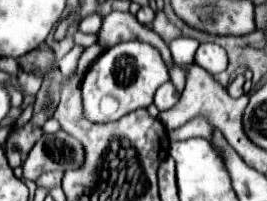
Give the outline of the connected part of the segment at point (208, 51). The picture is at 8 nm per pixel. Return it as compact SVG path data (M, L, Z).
M206 42L206 44L200 44L198 52L196 52L196 64L202 66L206 72L210 74L220 74L222 70L226 70L228 66L228 56L226 56L226 50L214 42Z

